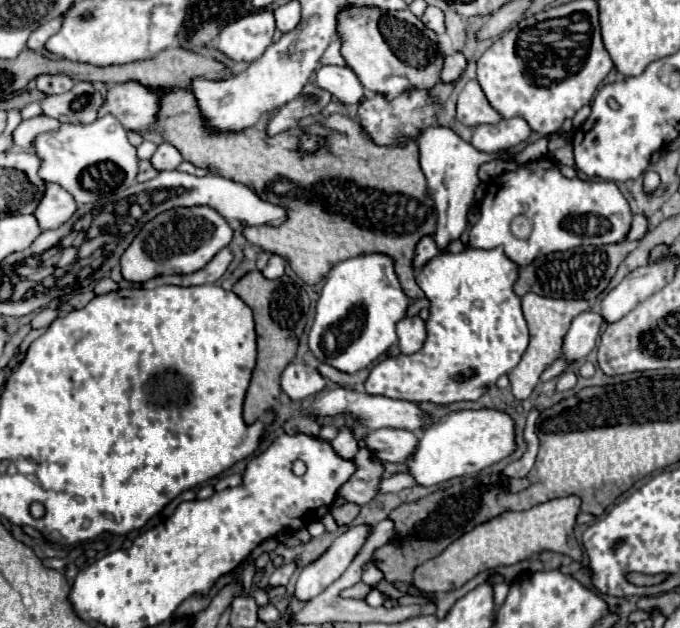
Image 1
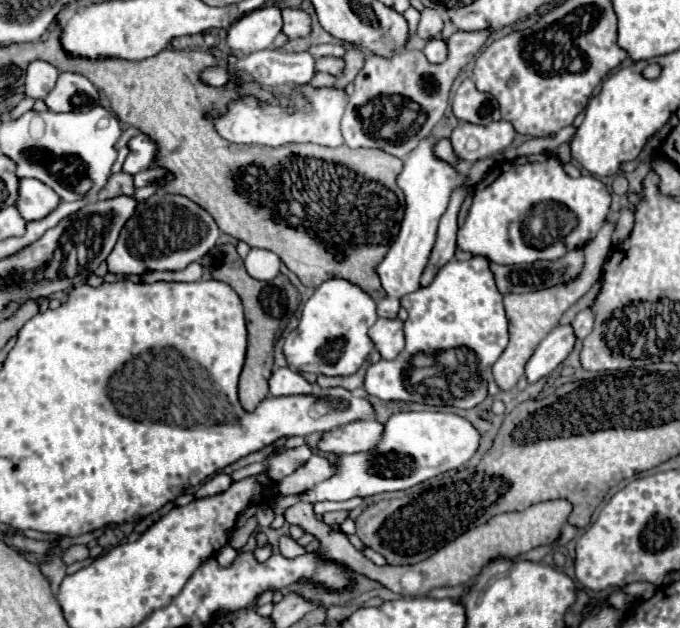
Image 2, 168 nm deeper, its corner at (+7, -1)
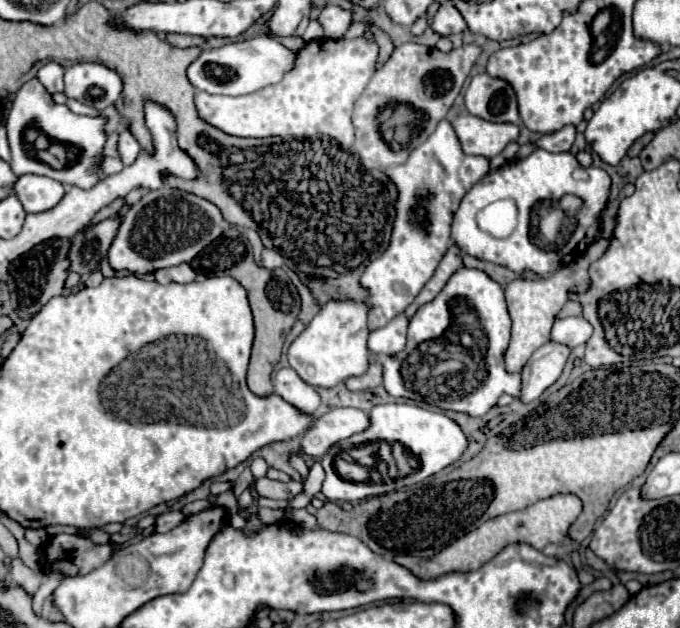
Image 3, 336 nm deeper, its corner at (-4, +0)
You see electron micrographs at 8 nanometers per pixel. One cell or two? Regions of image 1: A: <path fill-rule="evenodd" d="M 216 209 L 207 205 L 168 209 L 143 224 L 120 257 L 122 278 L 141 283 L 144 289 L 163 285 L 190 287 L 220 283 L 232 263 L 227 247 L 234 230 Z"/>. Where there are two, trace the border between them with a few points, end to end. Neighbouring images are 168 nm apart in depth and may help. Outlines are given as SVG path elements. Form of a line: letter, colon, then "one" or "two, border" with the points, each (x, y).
A: two, border (227, 248), (221, 248), (201, 268), (193, 272), (160, 274), (143, 284)

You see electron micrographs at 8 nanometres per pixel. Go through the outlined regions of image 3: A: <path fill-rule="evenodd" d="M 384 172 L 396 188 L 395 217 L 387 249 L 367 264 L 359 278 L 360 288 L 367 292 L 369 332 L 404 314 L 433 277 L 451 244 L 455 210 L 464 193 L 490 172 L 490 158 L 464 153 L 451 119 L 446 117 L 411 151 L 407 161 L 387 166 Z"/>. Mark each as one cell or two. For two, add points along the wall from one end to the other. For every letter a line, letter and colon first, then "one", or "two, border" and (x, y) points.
A: one

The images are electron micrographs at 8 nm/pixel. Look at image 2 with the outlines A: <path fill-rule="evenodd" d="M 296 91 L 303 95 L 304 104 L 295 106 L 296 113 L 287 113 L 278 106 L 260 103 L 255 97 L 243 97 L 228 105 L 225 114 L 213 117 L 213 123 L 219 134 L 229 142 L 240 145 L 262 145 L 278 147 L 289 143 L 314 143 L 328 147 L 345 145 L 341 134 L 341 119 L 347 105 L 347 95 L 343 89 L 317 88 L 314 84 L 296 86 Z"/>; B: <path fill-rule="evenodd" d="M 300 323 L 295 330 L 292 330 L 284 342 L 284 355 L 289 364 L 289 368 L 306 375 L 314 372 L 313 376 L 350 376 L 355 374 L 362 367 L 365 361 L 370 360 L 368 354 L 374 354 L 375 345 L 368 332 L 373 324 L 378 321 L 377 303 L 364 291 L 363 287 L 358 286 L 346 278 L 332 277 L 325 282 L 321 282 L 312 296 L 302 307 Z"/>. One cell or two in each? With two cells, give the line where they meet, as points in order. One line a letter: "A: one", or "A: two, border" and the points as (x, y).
A: one
B: one

